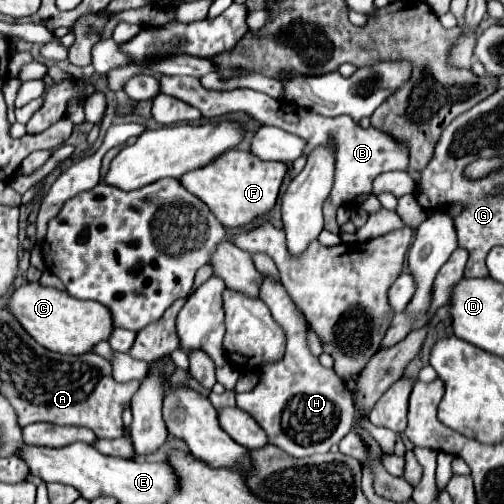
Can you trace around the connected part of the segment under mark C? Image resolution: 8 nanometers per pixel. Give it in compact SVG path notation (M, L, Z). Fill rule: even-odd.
M27 282L19 286L11 294L7 310L15 316L15 320L19 320L19 324L23 324L25 332L29 332L35 342L59 354L87 354L91 352L93 344L107 340L113 330L111 312L103 304L71 298L67 292L41 286L39 282Z

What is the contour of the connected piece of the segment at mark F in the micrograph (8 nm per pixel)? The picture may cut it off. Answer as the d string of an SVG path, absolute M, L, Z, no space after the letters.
M231 150L223 152L215 164L205 164L195 172L187 172L187 176L181 176L179 182L183 188L187 188L187 192L203 200L225 228L243 228L251 224L253 218L269 212L275 206L285 172L287 166L283 162L263 162L251 156L251 152Z

